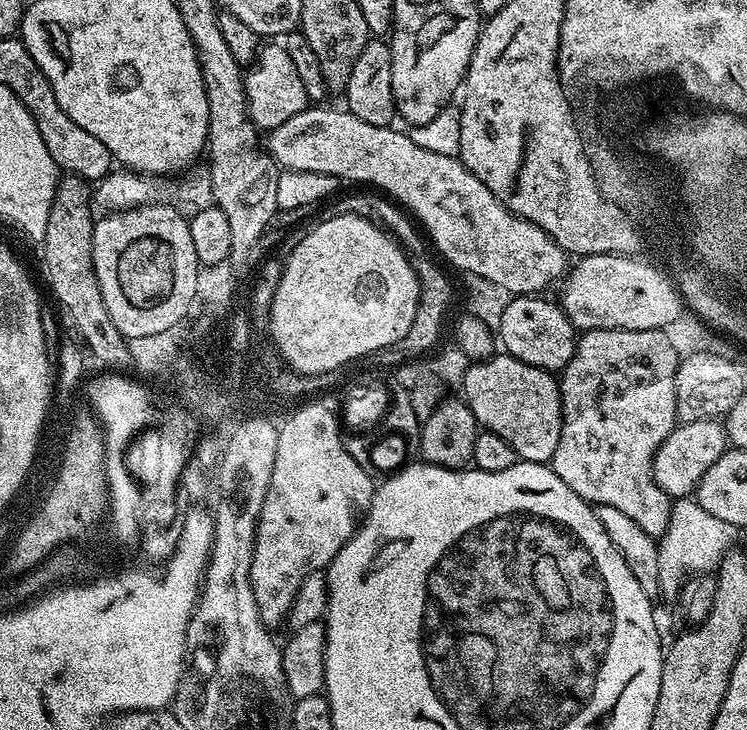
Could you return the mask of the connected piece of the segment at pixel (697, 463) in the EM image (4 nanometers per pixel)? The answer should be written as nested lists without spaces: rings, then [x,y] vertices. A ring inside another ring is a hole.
[[[719,419],[699,420],[698,422],[677,423],[676,428],[658,446],[652,459],[652,473],[654,482],[670,498],[688,498],[693,495],[706,470],[722,458],[724,452],[729,451],[728,434]]]

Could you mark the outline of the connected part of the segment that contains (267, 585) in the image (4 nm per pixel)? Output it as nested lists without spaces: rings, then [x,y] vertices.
[[[308,404],[298,409],[285,424],[279,425],[277,440],[273,477],[270,478],[269,490],[262,502],[259,520],[256,521],[254,562],[250,566],[252,589],[260,617],[269,626],[283,625],[287,621],[294,594],[298,594],[298,586],[302,586],[304,579],[312,572],[327,569],[338,550],[342,550],[345,542],[356,533],[372,504],[374,491],[374,483],[368,477],[369,469],[358,466],[358,462],[346,454],[341,421],[337,413],[332,413],[326,405]]]

